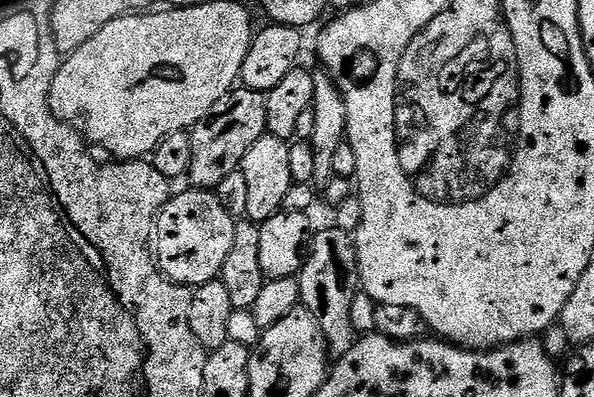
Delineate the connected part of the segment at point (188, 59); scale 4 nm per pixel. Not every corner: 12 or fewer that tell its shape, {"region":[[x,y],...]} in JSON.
{"region":[[250,22],[108,30],[58,65],[56,121],[123,162],[204,123]]}

